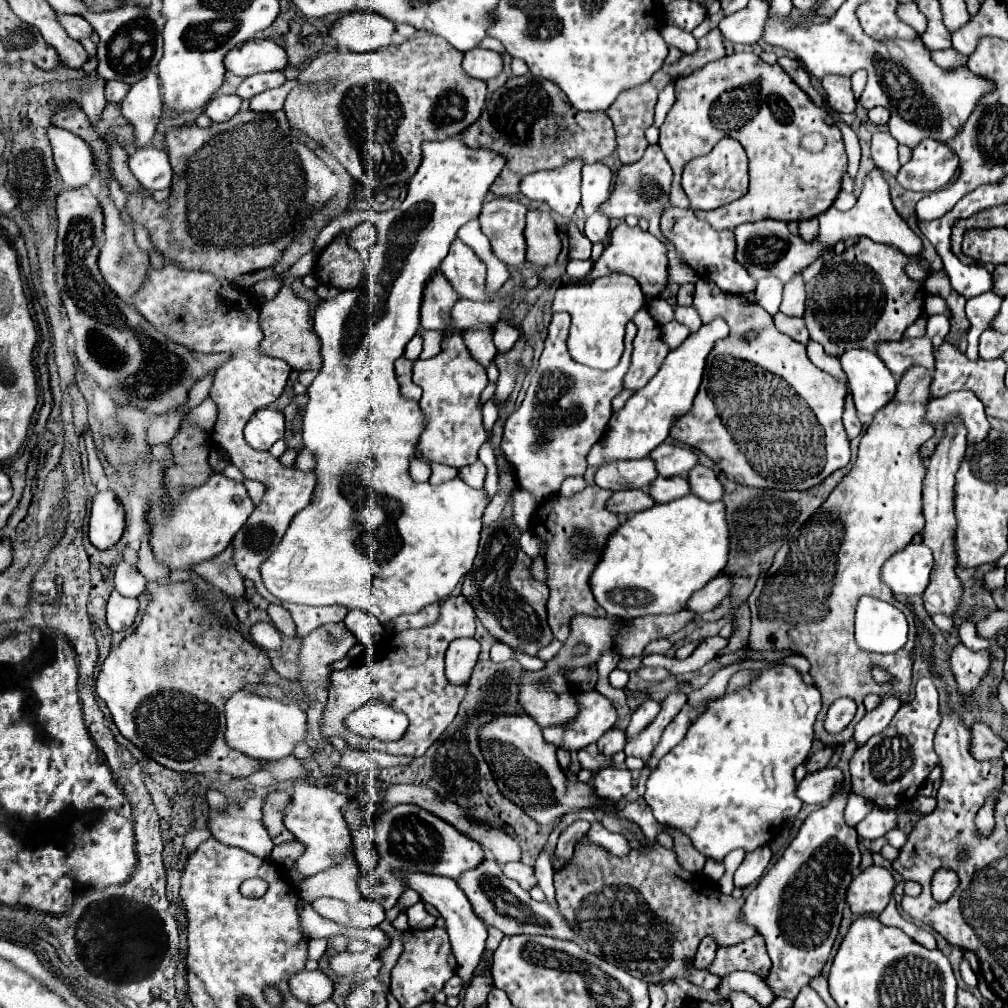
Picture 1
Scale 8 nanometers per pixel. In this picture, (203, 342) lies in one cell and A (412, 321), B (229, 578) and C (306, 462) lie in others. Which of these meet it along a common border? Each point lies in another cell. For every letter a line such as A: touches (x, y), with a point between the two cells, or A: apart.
A: touches (281, 538)
B: touches (235, 562)
C: touches (302, 469)

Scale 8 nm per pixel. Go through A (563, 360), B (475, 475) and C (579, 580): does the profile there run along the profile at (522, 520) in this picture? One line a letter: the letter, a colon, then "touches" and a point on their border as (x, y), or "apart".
A: touches (528, 494)
B: apart
C: touches (533, 518)

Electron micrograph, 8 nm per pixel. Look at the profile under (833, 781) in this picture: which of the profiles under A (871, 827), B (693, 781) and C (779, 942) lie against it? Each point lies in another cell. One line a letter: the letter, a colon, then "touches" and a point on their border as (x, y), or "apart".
A: apart
B: touches (795, 794)
C: touches (831, 796)

